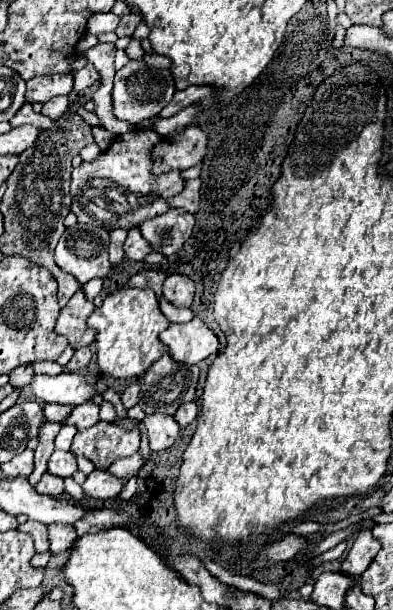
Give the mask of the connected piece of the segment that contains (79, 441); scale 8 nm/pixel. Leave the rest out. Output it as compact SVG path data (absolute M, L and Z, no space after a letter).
M99 421L75 435L71 453L87 457L97 469L107 469L117 457L137 453L139 441L141 437L137 429L125 429L115 423Z

